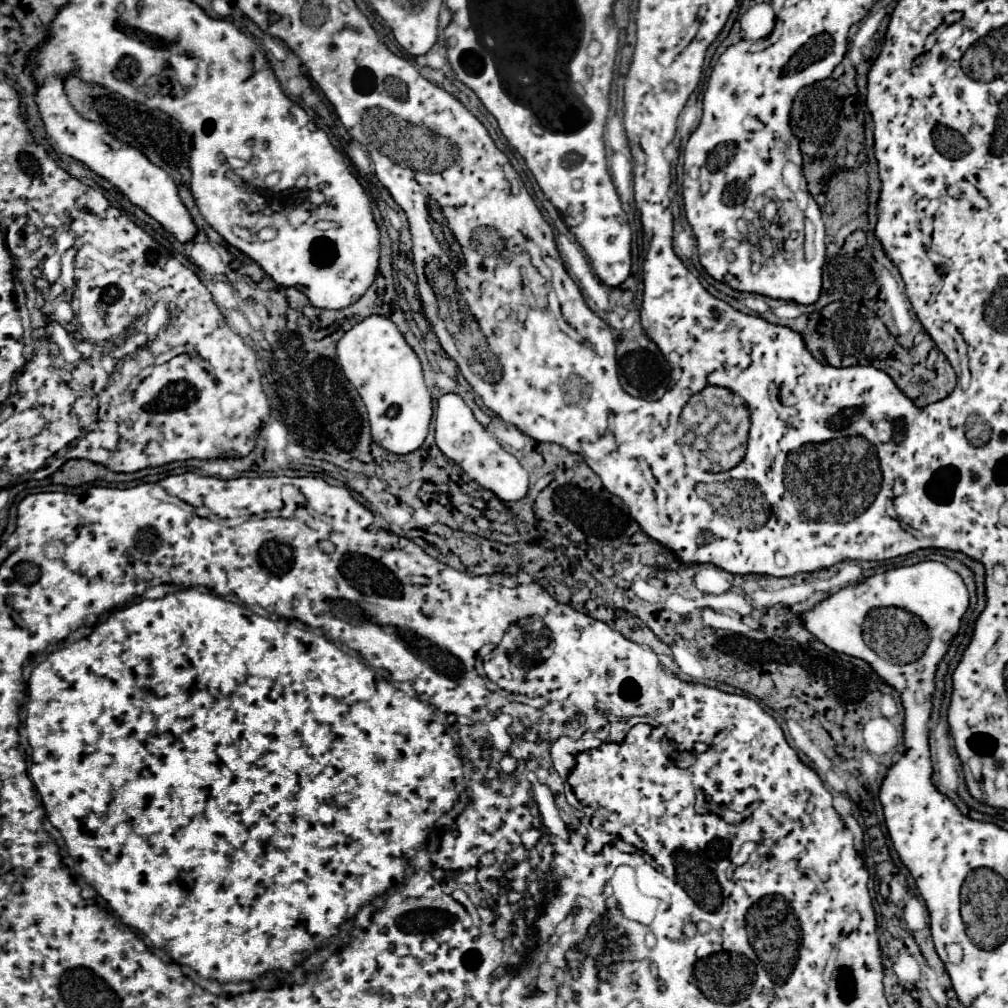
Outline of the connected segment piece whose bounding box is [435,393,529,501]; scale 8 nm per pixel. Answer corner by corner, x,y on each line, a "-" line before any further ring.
447,393
437,401
435,443
445,457
455,461
469,477
473,477
481,487
493,491
501,501
517,501
525,497
529,477
523,465
517,461
517,457
507,453
491,433
487,433
467,403
455,393

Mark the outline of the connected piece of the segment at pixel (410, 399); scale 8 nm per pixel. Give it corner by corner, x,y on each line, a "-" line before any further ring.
383,315
359,321
337,343
337,357
345,377
355,385
367,405
373,441
389,453
405,455
417,451
429,431
433,401
423,381
421,363
395,323

